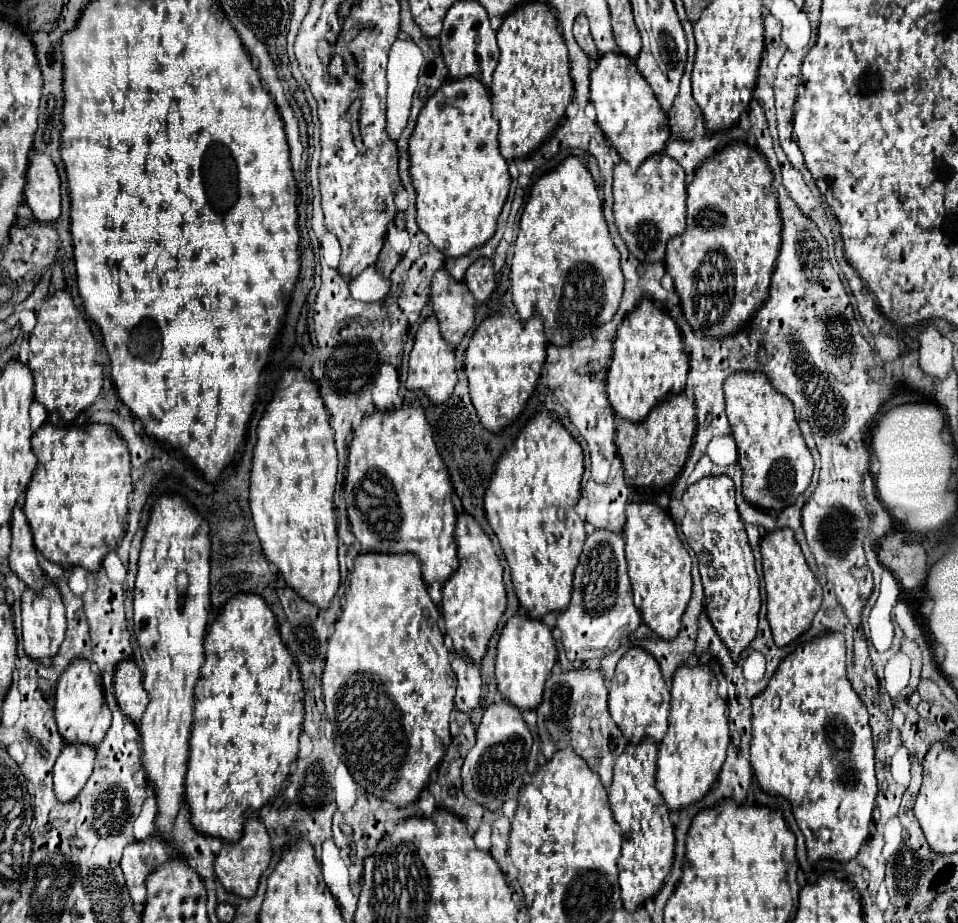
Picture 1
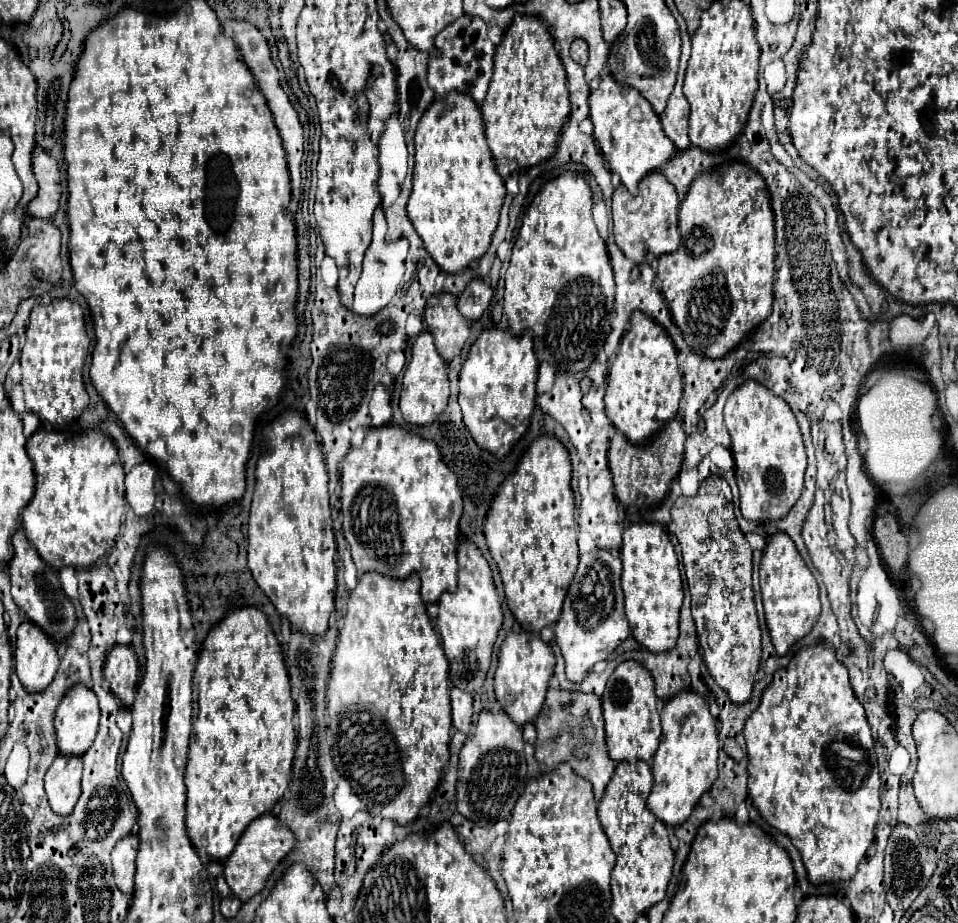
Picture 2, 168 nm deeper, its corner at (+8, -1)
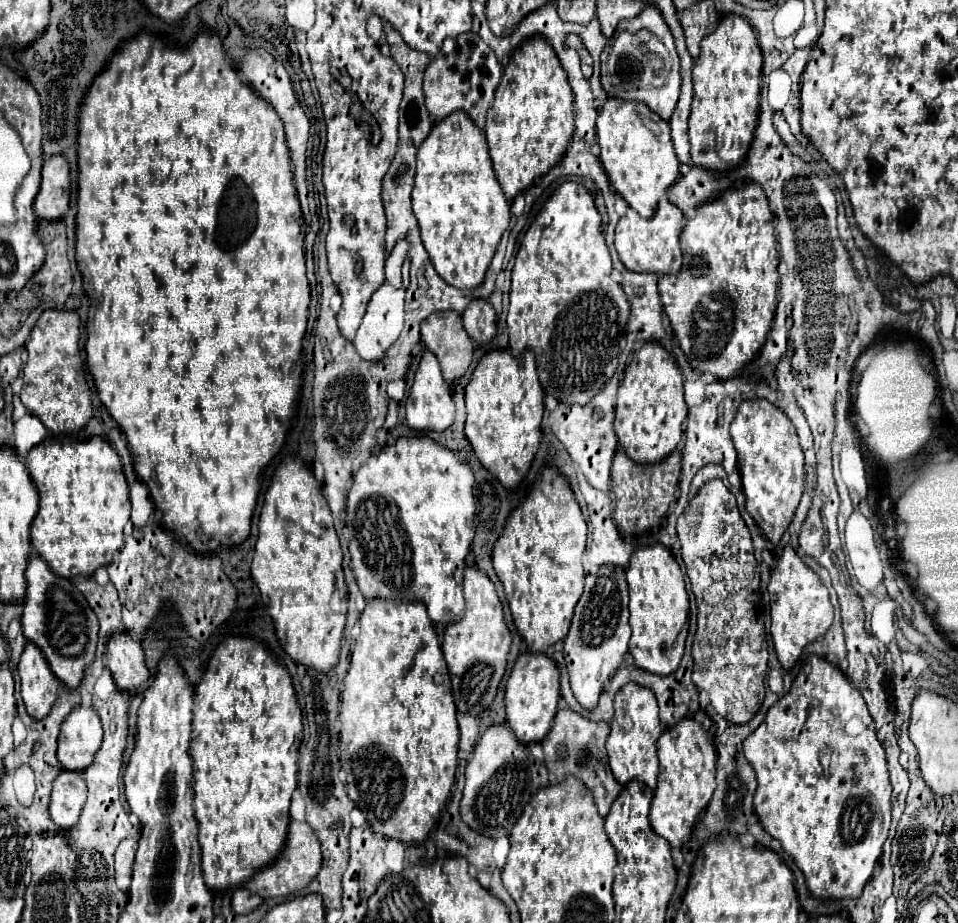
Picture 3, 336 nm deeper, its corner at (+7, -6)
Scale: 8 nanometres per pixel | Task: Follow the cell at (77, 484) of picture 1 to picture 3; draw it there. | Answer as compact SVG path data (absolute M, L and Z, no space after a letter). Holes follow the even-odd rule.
M48 437L30 449L26 455L26 467L40 493L40 509L30 525L30 543L36 553L60 577L94 575L100 565L108 565L122 547L122 531L130 519L128 483L122 471L122 461L118 453L114 453L114 447L102 437Z

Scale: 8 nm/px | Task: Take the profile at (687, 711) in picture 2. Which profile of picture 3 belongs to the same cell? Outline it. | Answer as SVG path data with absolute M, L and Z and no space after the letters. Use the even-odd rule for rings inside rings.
M684 717L678 725L672 725L670 729L666 729L658 739L658 759L660 759L660 773L658 773L654 799L650 805L650 827L660 837L668 839L672 847L682 847L688 843L692 835L692 827L698 813L708 805L716 789L716 749L708 737L708 731L696 719Z

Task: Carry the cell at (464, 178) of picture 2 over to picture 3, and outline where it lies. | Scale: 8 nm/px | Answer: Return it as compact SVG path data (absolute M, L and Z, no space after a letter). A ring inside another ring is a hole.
M454 111L452 115L434 123L434 127L430 129L430 137L426 137L426 141L420 145L416 155L412 209L436 273L456 289L478 287L484 281L484 273L494 257L502 233L510 223L510 205L494 175L484 131L474 125L466 111Z

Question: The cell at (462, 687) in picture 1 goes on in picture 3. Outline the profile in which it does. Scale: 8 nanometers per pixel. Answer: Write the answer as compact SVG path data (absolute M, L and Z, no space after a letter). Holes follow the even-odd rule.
M460 713L458 727L460 727L460 749L470 751L478 739L478 721L468 713Z

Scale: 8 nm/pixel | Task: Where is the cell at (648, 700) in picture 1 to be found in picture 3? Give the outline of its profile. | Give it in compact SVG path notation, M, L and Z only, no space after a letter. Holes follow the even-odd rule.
M628 683L614 695L614 717L610 721L610 737L606 743L608 751L608 763L610 769L620 785L626 785L632 779L638 779L654 789L656 777L658 777L658 757L656 757L656 741L664 733L666 725L662 725L658 717L658 705L656 697L650 689Z

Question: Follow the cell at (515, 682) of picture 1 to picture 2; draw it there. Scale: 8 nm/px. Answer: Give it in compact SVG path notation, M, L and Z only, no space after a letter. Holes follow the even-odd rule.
M511 632L499 652L499 666L495 672L495 694L503 712L519 726L525 726L537 718L545 702L545 692L549 690L549 680L553 676L555 656L551 648L539 638L539 634Z

